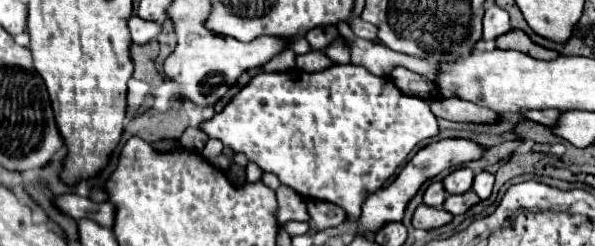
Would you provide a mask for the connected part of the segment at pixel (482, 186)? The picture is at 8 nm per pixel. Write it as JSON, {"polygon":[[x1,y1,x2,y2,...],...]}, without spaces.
{"polygon":[[482,171,482,173,476,175,474,185,472,185,472,191,484,201,484,199,490,197,490,193,492,193,492,185,494,185,494,175]]}

